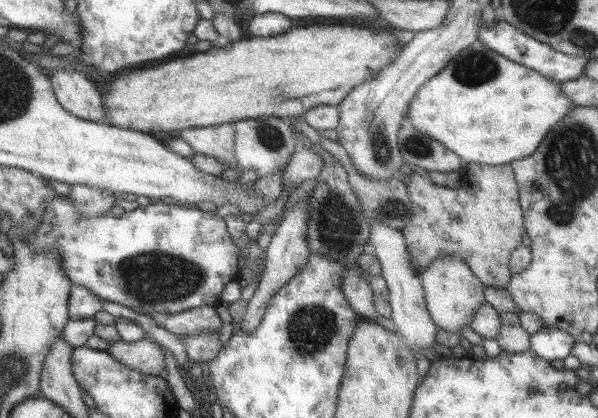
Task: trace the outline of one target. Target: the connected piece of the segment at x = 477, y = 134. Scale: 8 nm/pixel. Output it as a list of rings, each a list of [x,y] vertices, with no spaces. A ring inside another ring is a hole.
[[[476,39],[414,93],[406,109],[405,120],[420,134],[455,153],[464,164],[502,165],[530,155],[546,131],[554,127],[554,123],[558,123],[572,106],[576,105],[562,93],[562,83],[552,82],[536,71],[485,49]]]

